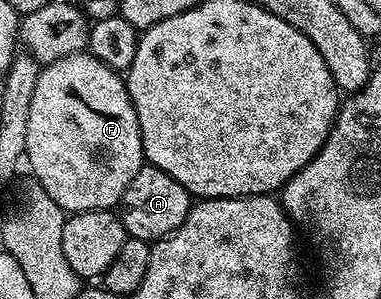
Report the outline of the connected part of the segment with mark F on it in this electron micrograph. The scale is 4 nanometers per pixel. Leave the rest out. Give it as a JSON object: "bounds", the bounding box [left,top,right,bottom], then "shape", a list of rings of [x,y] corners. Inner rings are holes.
{"bounds":[24,55,145,213],"shape":[[[68,55],[40,68],[31,113],[27,120],[24,158],[29,159],[36,186],[42,187],[67,213],[78,211],[107,211],[121,202],[127,185],[145,163],[139,117],[125,88],[125,80],[93,55]]]}

